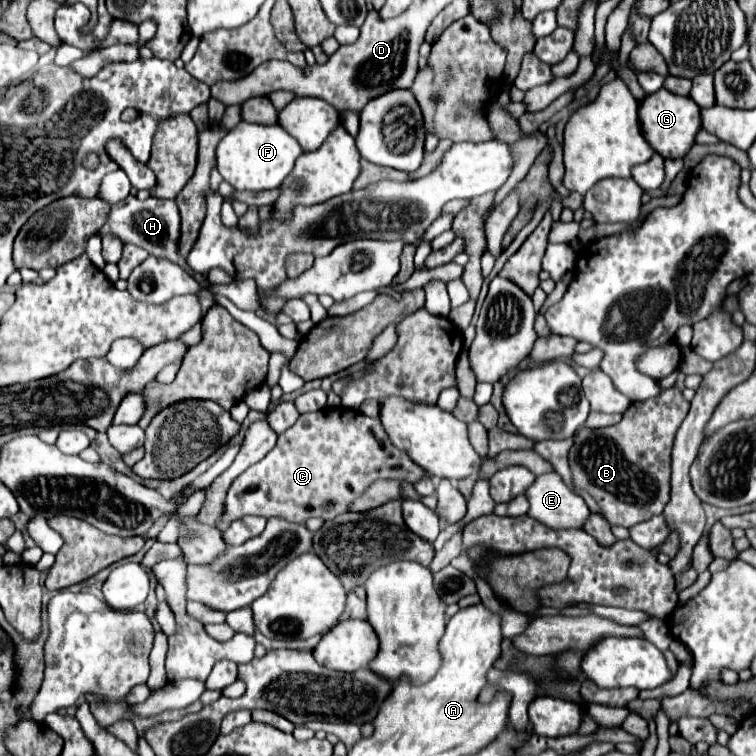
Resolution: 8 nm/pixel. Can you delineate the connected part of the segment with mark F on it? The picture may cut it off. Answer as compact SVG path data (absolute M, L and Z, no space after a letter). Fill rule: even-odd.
M239 122L217 146L217 170L235 190L273 190L279 188L287 174L293 170L295 160L303 154L299 142L279 124L263 126Z

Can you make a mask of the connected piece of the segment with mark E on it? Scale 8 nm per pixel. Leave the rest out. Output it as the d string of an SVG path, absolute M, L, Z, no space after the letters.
M557 472L537 476L525 496L531 504L527 514L549 528L583 528L589 516L585 500Z

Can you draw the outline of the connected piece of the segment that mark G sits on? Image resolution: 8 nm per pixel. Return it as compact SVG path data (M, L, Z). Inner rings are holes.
M661 88L655 94L647 94L639 102L639 120L641 120L643 134L647 142L651 144L651 148L659 156L675 160L675 158L683 158L695 144L695 136L701 130L701 108L697 108L697 104L693 104L691 98L677 96Z

